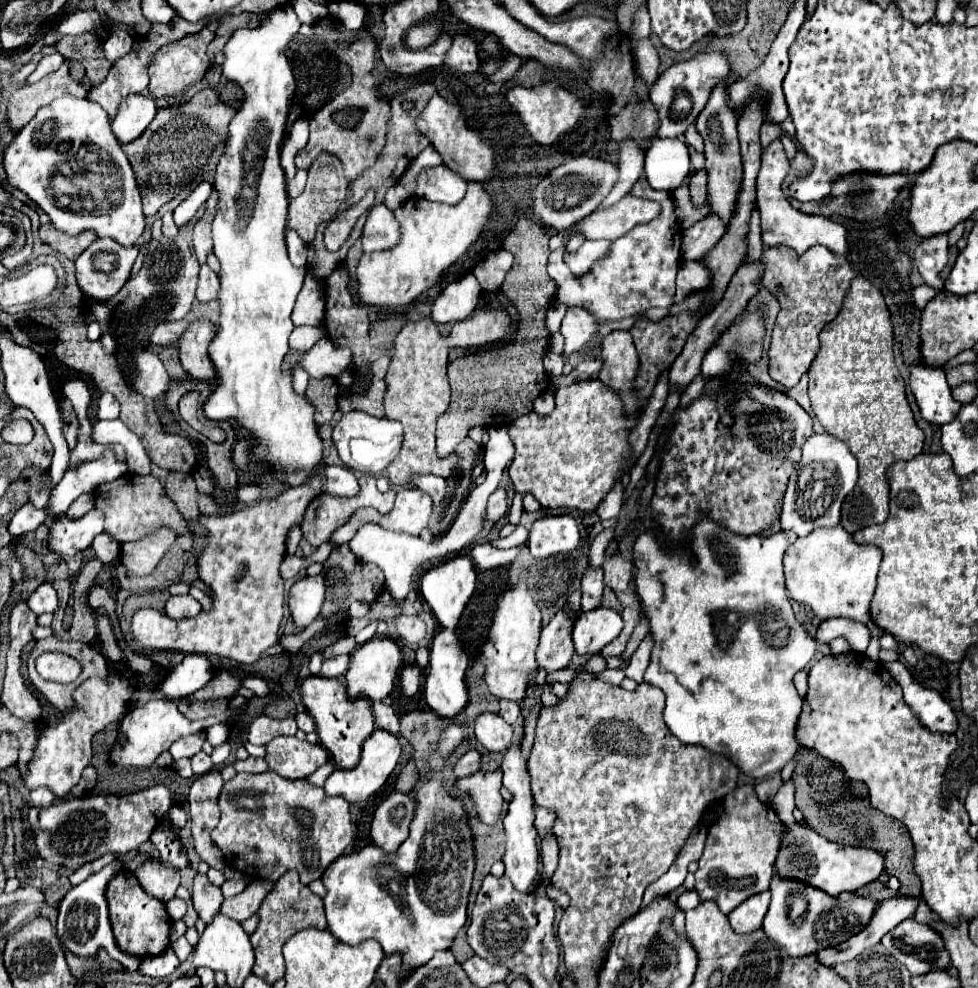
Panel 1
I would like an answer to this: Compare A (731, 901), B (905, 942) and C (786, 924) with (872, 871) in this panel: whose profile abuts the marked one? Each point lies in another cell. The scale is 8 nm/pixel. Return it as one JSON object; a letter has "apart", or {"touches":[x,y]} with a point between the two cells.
{"A":{"touches":[780,849]},"B":"apart","C":{"touches":[813,885]}}

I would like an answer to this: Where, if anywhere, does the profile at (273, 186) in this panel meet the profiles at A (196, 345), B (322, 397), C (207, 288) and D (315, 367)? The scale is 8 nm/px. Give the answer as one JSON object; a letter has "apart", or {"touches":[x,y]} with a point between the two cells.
{"A":{"touches":[208,351]},"B":{"touches":[313,409]},"C":{"touches":[219,288]},"D":{"touches":[282,363]}}

